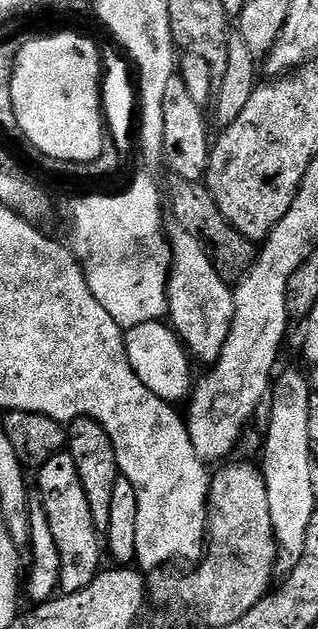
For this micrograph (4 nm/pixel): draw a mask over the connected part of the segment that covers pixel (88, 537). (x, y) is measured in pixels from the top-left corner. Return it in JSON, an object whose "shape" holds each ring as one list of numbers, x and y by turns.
{"shape":[[68,453,57,455,48,460,43,467,37,468,36,475,36,495,47,513,49,528,52,529,53,540,56,541,57,552,60,553,61,594,80,593,80,589,88,589,88,585,96,581,98,572,103,570,104,543,96,529,96,521,92,521,92,508,88,506,84,485,80,485,76,461,72,461]]}

